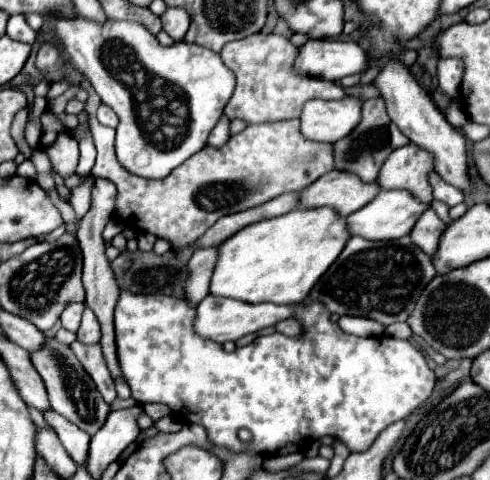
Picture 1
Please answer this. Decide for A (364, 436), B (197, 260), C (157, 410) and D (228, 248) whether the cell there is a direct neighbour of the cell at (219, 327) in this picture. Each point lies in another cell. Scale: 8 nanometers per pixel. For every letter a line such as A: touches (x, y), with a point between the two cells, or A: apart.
A: touches (200, 335)
B: touches (201, 300)
C: apart
D: touches (247, 302)

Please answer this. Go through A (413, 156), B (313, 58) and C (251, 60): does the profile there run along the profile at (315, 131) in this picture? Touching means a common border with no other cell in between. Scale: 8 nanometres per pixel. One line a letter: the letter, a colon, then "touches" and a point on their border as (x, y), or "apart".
A: apart
B: apart
C: touches (321, 99)

